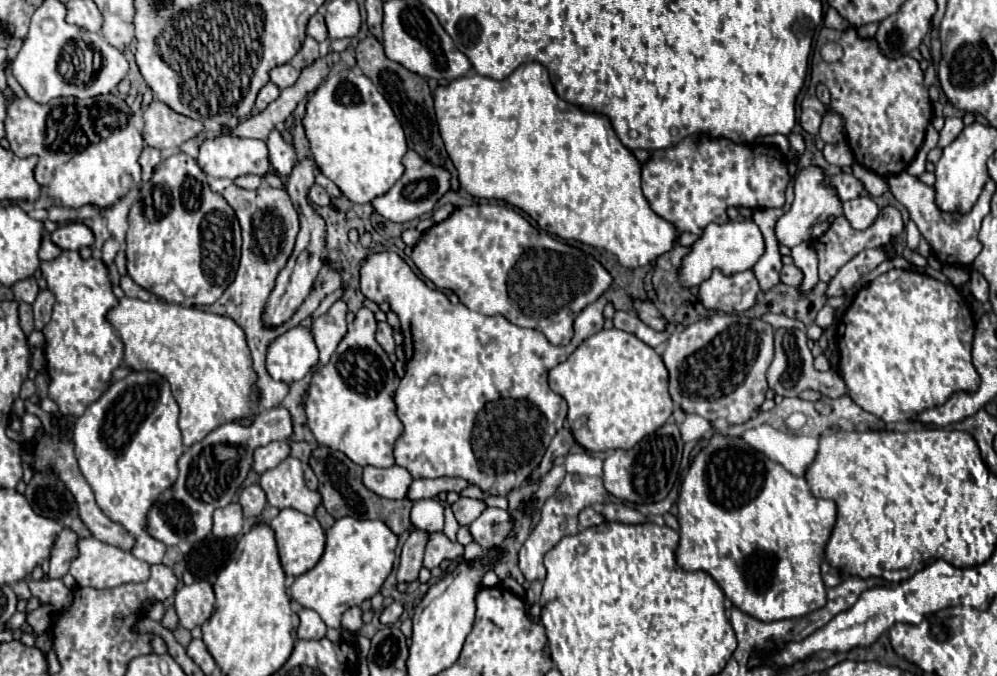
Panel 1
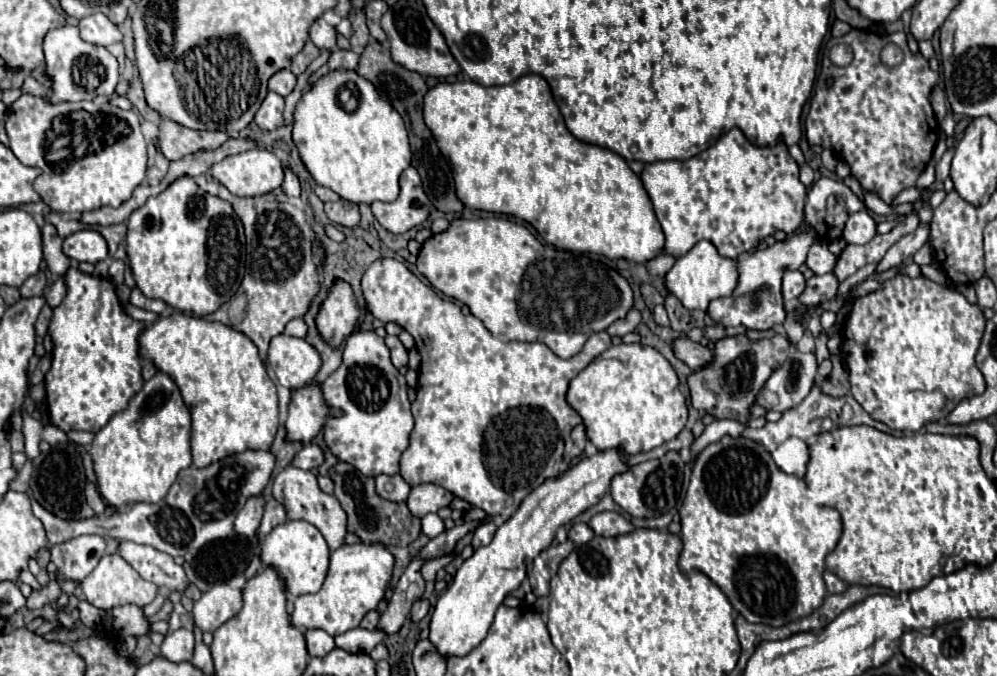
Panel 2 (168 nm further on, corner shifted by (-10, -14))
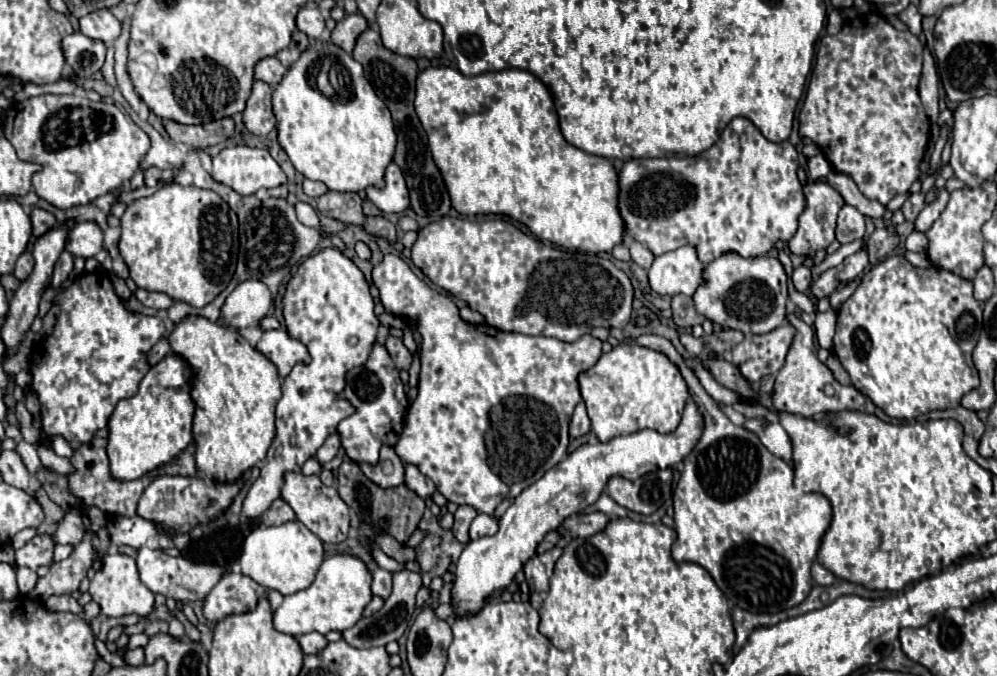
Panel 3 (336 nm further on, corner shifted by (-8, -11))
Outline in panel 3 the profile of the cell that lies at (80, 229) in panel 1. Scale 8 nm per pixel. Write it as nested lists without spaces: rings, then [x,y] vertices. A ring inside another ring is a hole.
[[[77,222],[67,236],[65,250],[73,256],[91,258],[103,248],[103,230],[95,222]]]

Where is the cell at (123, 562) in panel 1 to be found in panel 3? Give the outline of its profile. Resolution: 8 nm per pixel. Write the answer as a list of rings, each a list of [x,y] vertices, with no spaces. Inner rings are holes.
[[[109,552],[103,558],[101,570],[95,572],[91,578],[89,592],[93,600],[101,606],[101,614],[105,616],[127,616],[127,614],[137,614],[137,616],[149,616],[155,610],[155,594],[141,582],[137,564],[131,556],[119,554],[119,552]]]

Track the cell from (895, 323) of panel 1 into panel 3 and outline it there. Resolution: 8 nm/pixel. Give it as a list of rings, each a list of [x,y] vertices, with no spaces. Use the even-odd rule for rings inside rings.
[[[889,256],[863,274],[861,284],[837,312],[833,352],[849,372],[857,390],[869,396],[891,418],[911,420],[931,410],[959,406],[961,398],[979,386],[971,352],[981,330],[981,302],[973,298],[973,282],[945,268],[911,266],[903,256]]]

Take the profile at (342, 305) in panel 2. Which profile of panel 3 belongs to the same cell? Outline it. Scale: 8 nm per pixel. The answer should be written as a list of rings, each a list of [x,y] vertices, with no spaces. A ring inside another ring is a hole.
[[[325,248],[299,264],[295,276],[285,286],[283,318],[287,334],[307,346],[311,360],[309,364],[297,364],[283,382],[283,398],[277,402],[277,436],[267,452],[267,464],[261,468],[259,478],[253,482],[243,500],[241,516],[247,518],[257,518],[261,512],[265,512],[265,508],[269,508],[269,504],[273,504],[273,500],[281,496],[285,472],[301,472],[305,460],[315,458],[317,448],[321,448],[325,438],[337,430],[337,424],[353,414],[353,406],[349,404],[349,400],[339,398],[339,394],[345,390],[345,374],[349,368],[365,364],[379,328],[379,320],[375,316],[375,302],[365,276],[339,248]],[[353,338],[357,338],[357,344],[351,344]]]

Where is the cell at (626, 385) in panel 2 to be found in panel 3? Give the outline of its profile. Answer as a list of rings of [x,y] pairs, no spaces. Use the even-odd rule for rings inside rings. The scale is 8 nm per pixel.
[[[619,344],[611,352],[603,354],[593,368],[579,376],[579,384],[591,418],[591,430],[601,442],[645,428],[669,434],[681,422],[689,398],[679,368],[665,354],[637,344]]]

